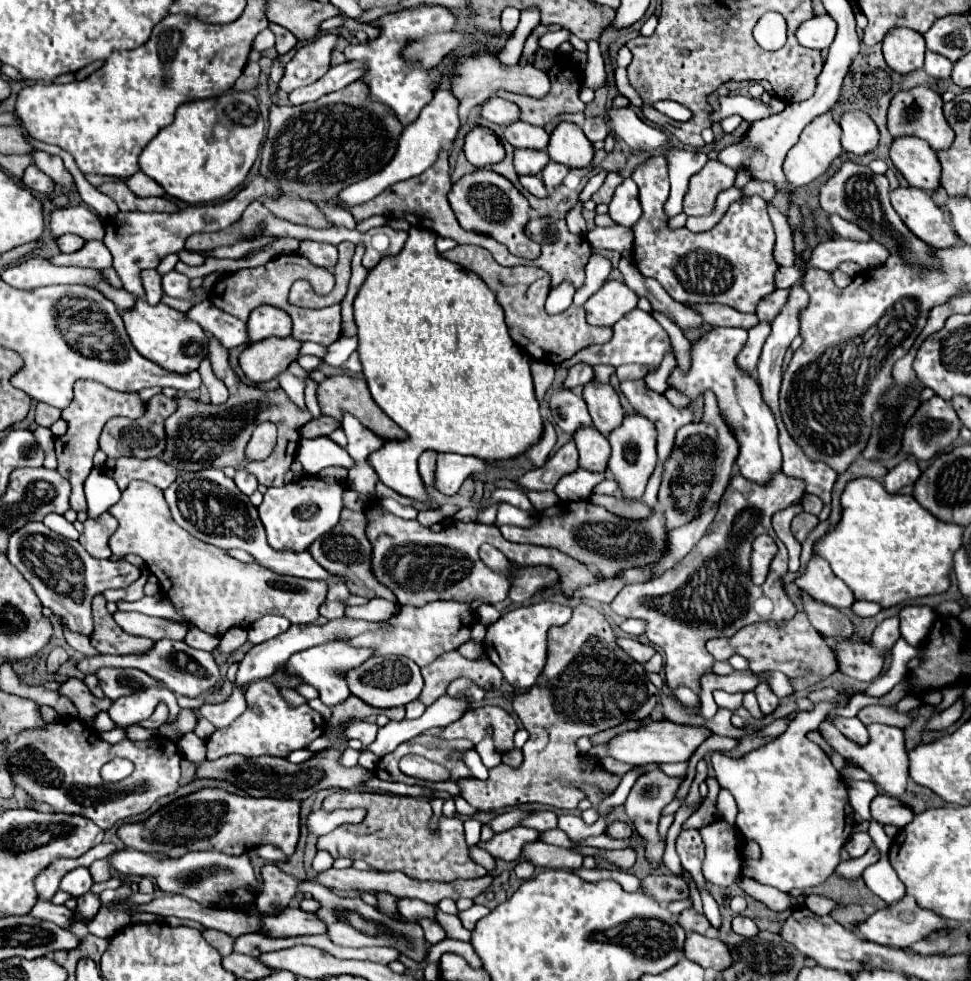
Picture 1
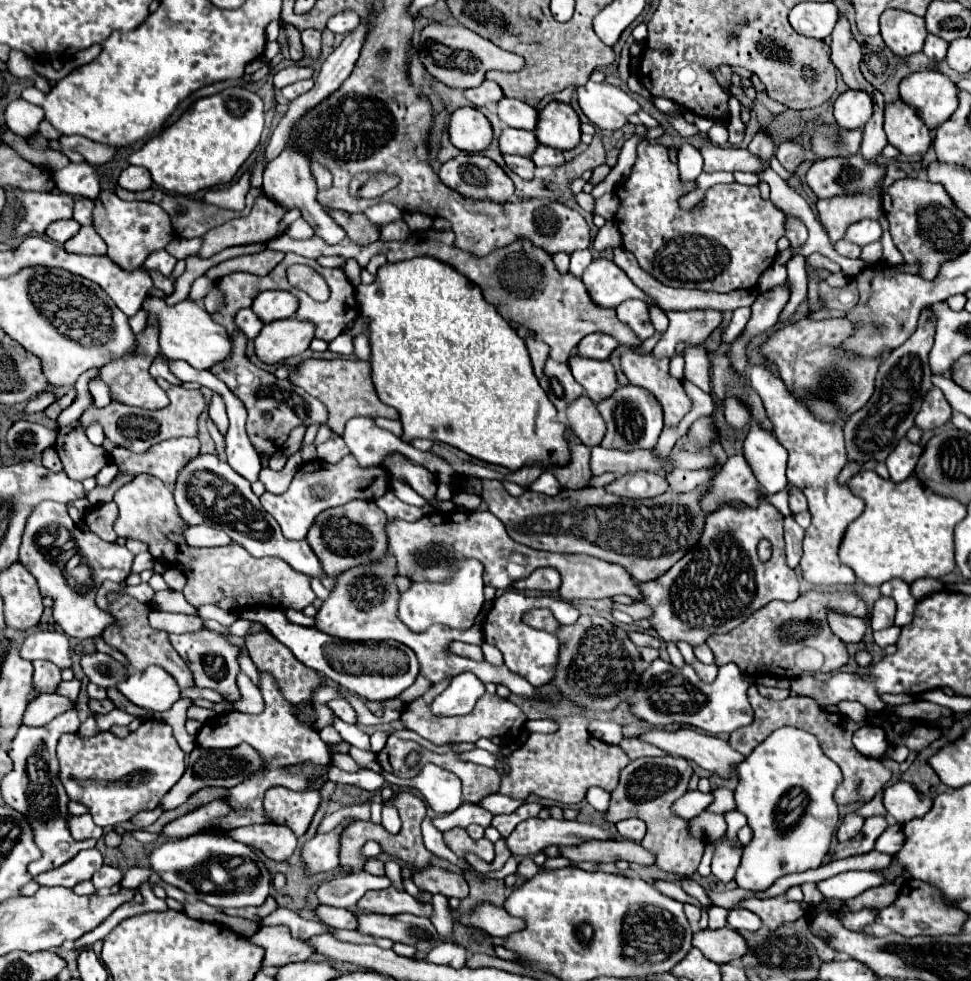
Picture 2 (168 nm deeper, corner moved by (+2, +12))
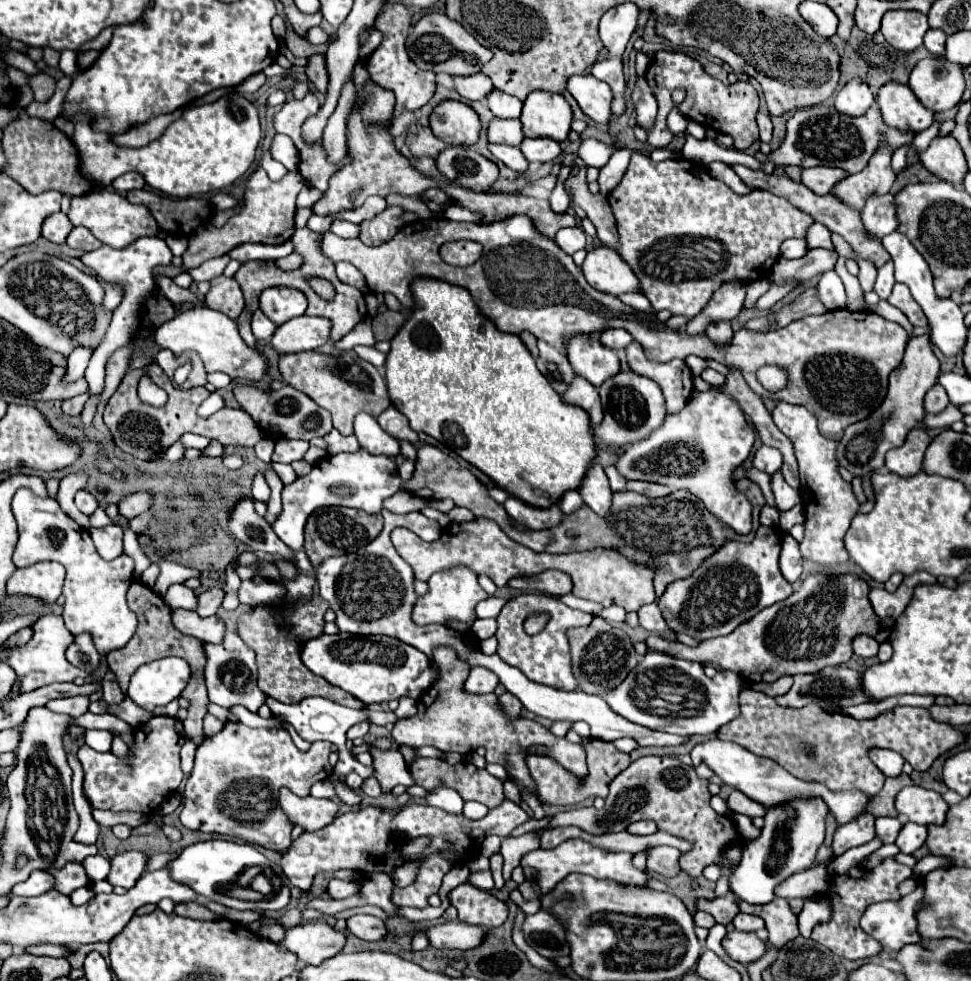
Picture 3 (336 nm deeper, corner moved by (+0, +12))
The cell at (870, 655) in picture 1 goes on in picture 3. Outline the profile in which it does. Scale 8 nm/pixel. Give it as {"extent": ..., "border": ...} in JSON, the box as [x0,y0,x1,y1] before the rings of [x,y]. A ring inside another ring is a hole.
{"extent":[869,572,937,618],"border":[[[915,572],[911,576],[905,576],[897,592],[887,592],[885,588],[877,590],[873,588],[869,592],[869,600],[873,604],[873,610],[879,618],[899,618],[901,612],[905,610],[915,586],[919,584],[937,584],[937,578],[927,574],[927,572]]]}

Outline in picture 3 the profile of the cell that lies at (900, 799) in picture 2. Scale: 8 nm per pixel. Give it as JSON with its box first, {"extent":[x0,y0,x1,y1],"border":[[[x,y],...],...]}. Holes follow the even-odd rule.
{"extent":[895,786,949,824],"border":[[[905,786],[895,798],[895,808],[909,822],[943,824],[949,804],[941,798],[941,794],[933,790],[921,786]]]}

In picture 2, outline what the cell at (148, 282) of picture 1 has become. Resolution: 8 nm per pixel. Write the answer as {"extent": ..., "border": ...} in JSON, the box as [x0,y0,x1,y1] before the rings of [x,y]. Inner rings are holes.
{"extent":[151,272,173,296],"border":[[[151,272],[151,278],[153,278],[153,284],[155,284],[155,288],[159,288],[159,290],[163,290],[167,296],[171,296],[173,294],[173,280],[171,278],[167,278],[167,276],[163,276],[161,272]]]}

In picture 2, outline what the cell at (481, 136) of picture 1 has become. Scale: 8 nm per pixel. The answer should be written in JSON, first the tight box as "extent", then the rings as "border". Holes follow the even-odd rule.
{"extent":[449,106,493,152],"border":[[[471,106],[457,108],[449,120],[449,140],[463,152],[481,152],[491,144],[493,130],[489,120]]]}

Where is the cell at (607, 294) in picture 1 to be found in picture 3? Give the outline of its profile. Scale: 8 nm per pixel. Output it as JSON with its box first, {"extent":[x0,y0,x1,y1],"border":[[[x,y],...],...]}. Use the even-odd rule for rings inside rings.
{"extent":[581,246,641,296],"border":[[[607,246],[591,250],[581,268],[587,282],[595,290],[613,296],[621,296],[625,292],[641,292],[639,278],[635,278],[635,274],[631,274],[631,268],[623,262],[623,258]]]}

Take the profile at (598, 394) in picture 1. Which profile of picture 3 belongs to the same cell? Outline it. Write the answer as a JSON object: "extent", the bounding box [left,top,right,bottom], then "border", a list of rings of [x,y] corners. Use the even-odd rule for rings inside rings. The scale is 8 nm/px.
{"extent":[567,336,619,386],"border":[[[575,336],[567,342],[567,360],[575,374],[587,378],[593,386],[601,386],[607,378],[619,372],[619,358],[613,350],[599,344],[589,336]]]}

